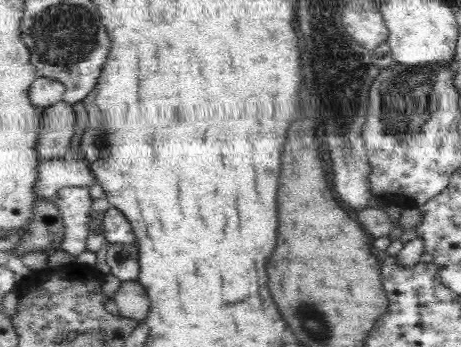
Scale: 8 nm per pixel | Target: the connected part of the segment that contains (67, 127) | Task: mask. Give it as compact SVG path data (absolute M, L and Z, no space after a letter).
M63 101L46 108L46 121L40 123L38 154L41 162L68 155L71 139L75 134L75 110L73 105Z

